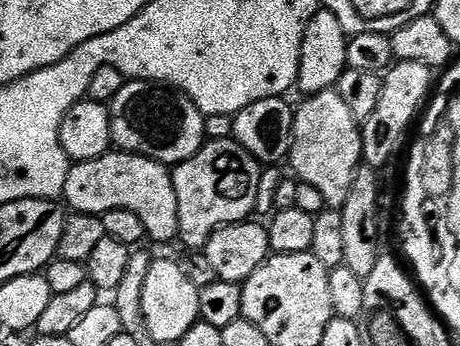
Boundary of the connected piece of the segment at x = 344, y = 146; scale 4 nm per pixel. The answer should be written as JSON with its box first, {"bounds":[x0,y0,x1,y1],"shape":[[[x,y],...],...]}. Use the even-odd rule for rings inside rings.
{"bounds":[288,89,363,209],"shape":[[[331,89],[329,91],[321,91],[320,93],[316,93],[315,95],[303,98],[301,101],[303,103],[300,105],[297,104],[294,113],[294,140],[292,141],[292,145],[290,146],[290,157],[288,160],[289,166],[294,166],[295,172],[293,171],[293,174],[297,176],[297,178],[301,180],[301,182],[312,185],[313,187],[315,187],[315,189],[317,189],[317,191],[319,191],[320,197],[324,197],[324,201],[326,202],[327,207],[336,207],[340,209],[348,201],[348,193],[352,193],[354,178],[356,177],[356,173],[358,172],[360,164],[363,162],[362,133],[360,130],[360,125],[352,117],[351,111],[348,110],[348,105],[344,105],[344,97],[340,97],[337,93],[337,90]]]}

